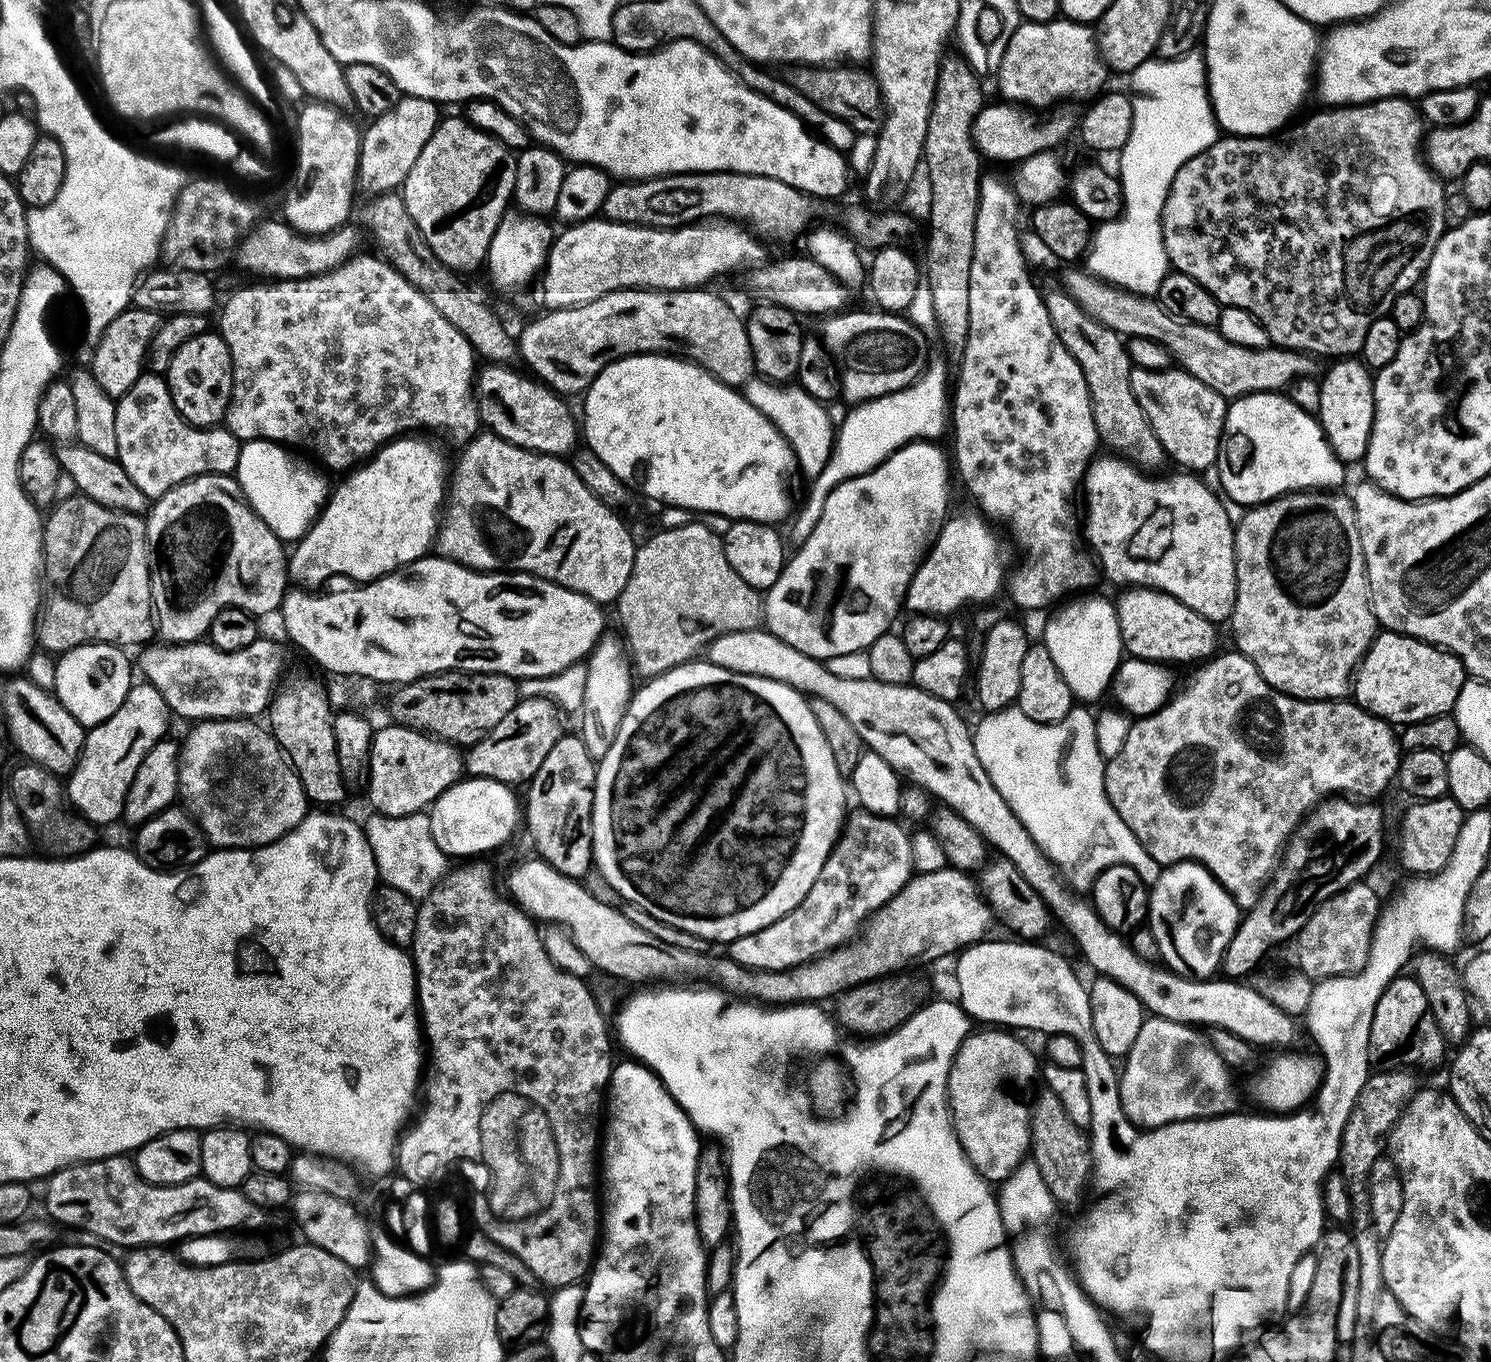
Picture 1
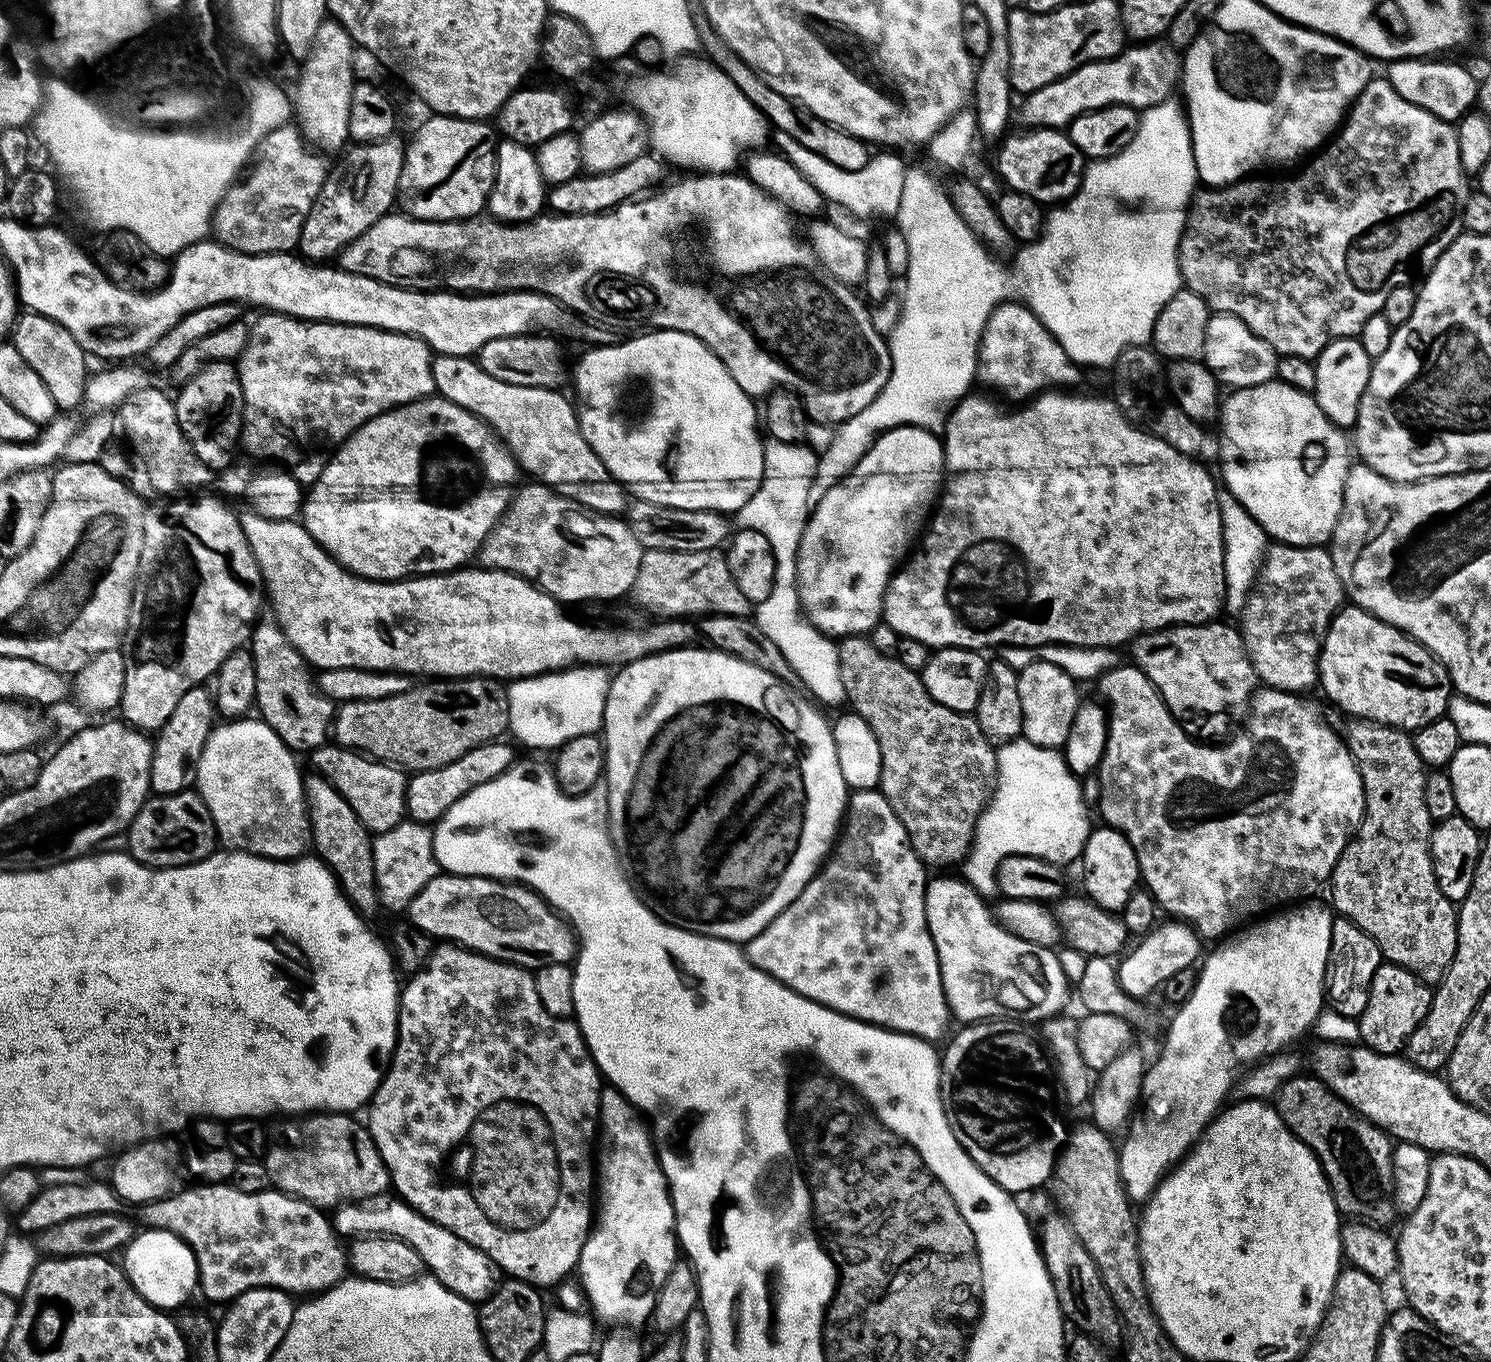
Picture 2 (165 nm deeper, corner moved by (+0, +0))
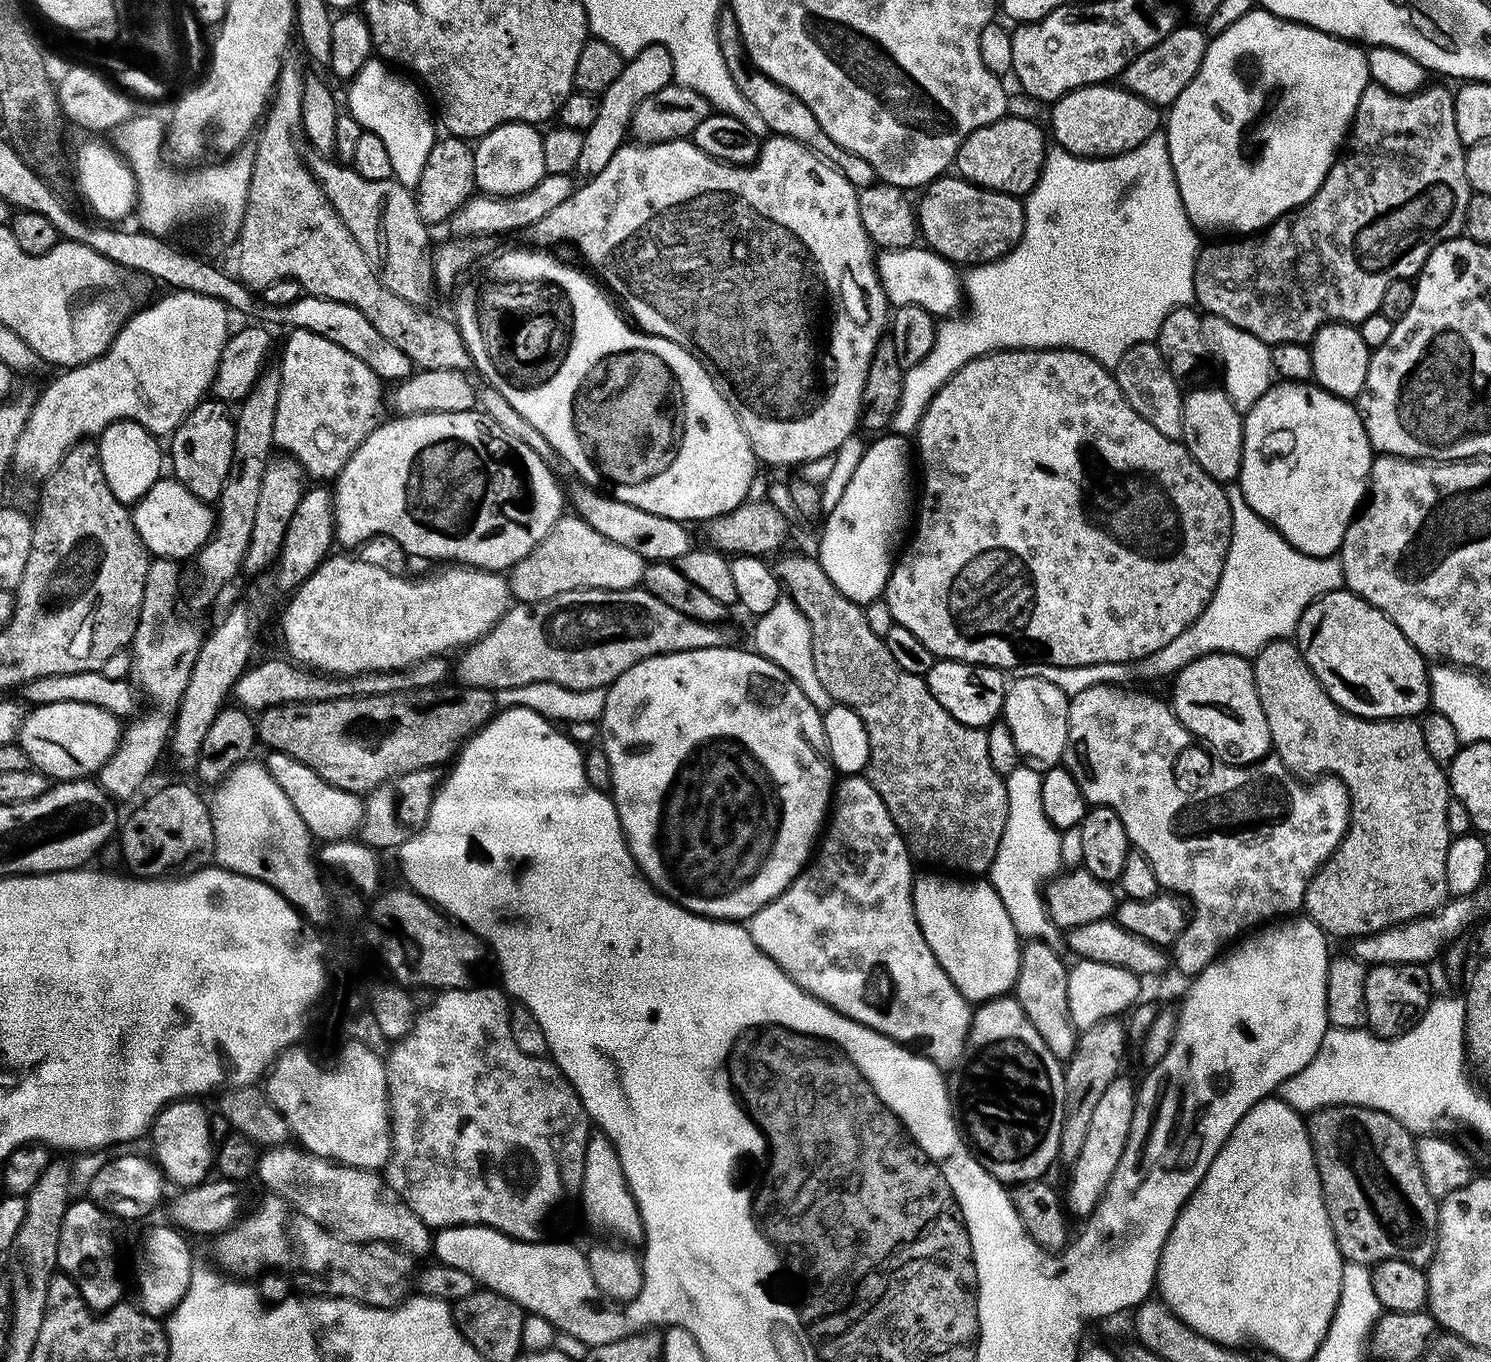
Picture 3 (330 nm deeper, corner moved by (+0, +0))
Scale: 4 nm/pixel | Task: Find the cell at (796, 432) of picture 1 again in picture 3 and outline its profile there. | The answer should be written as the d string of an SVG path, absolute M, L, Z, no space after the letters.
M781 596L766 614L757 617L755 623L753 649L760 656L778 665L800 687L802 694L810 698L810 702L817 710L822 714L827 712L834 701L826 691L826 686L822 686L817 671L814 670L813 640L809 620L802 614L797 604L789 596Z

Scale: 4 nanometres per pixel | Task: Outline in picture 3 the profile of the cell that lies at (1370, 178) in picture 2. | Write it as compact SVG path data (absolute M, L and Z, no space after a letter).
M1371 82L1364 87L1362 98L1356 107L1356 115L1352 118L1350 131L1346 136L1346 143L1326 174L1322 186L1307 202L1287 212L1285 216L1280 216L1274 223L1268 225L1263 234L1244 234L1239 238L1224 238L1221 244L1205 243L1201 247L1196 258L1196 273L1192 281L1196 291L1195 303L1207 315L1222 318L1254 334L1262 343L1269 346L1282 342L1308 344L1323 324L1339 322L1359 326L1363 320L1380 311L1382 294L1386 294L1386 286L1390 286L1392 280L1406 280L1419 276L1420 267L1426 262L1426 258L1430 258L1434 246L1447 240L1457 239L1465 231L1467 206L1474 193L1466 178L1464 157L1466 147L1458 138L1453 93L1451 91L1448 93L1444 88L1431 88L1431 86L1413 91L1411 93L1413 96L1399 96L1398 93L1391 92L1392 90L1391 87Z

